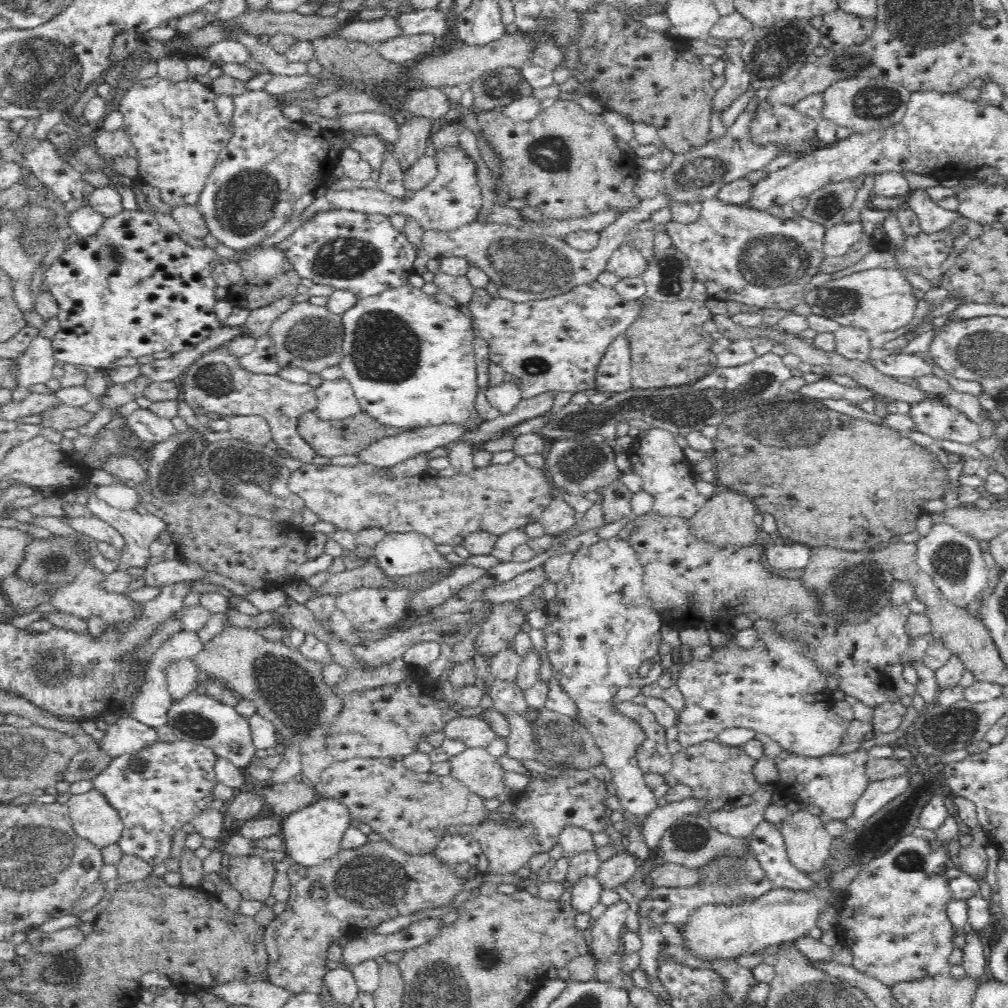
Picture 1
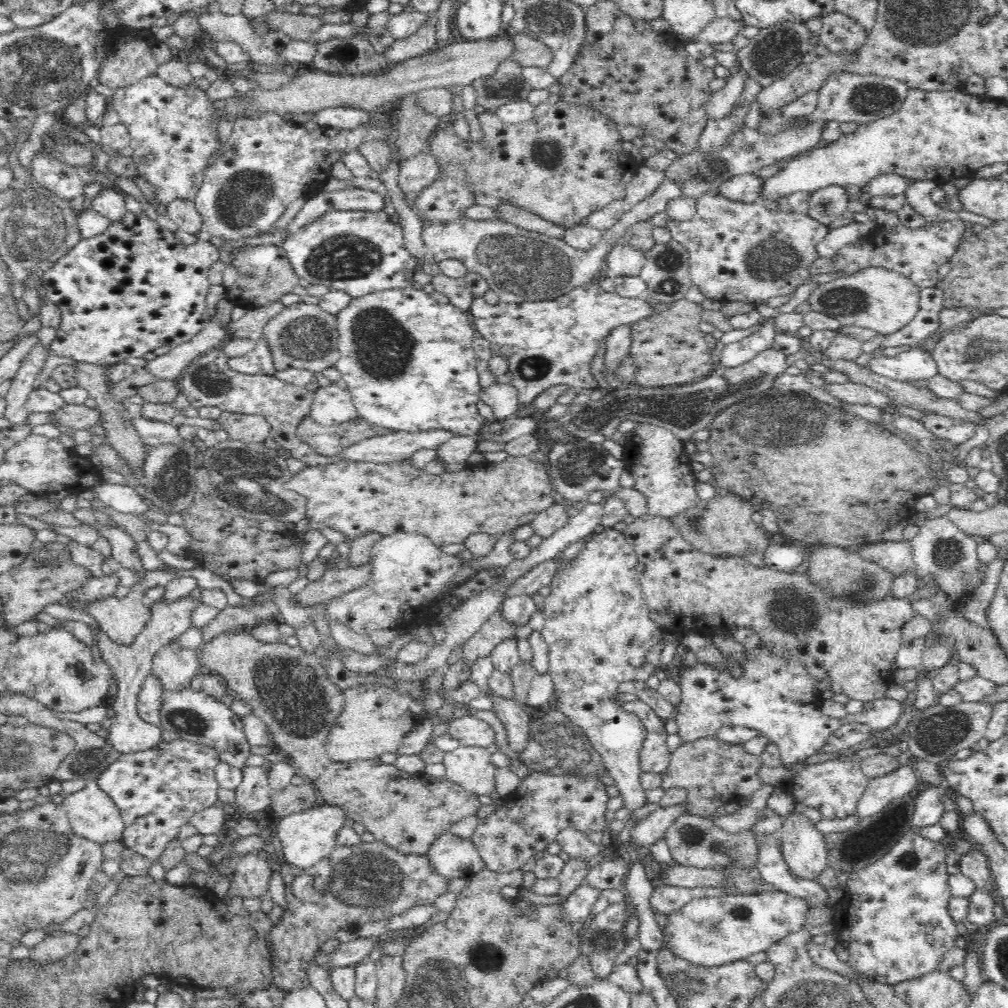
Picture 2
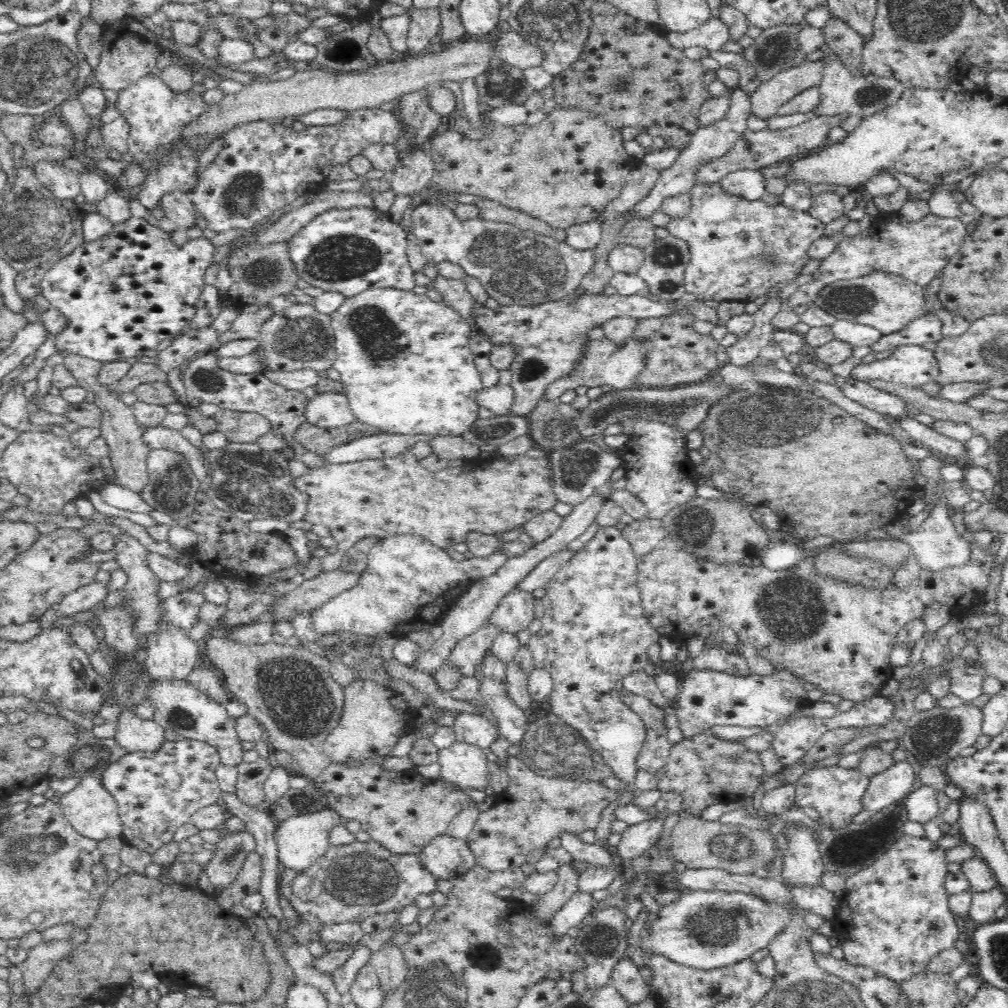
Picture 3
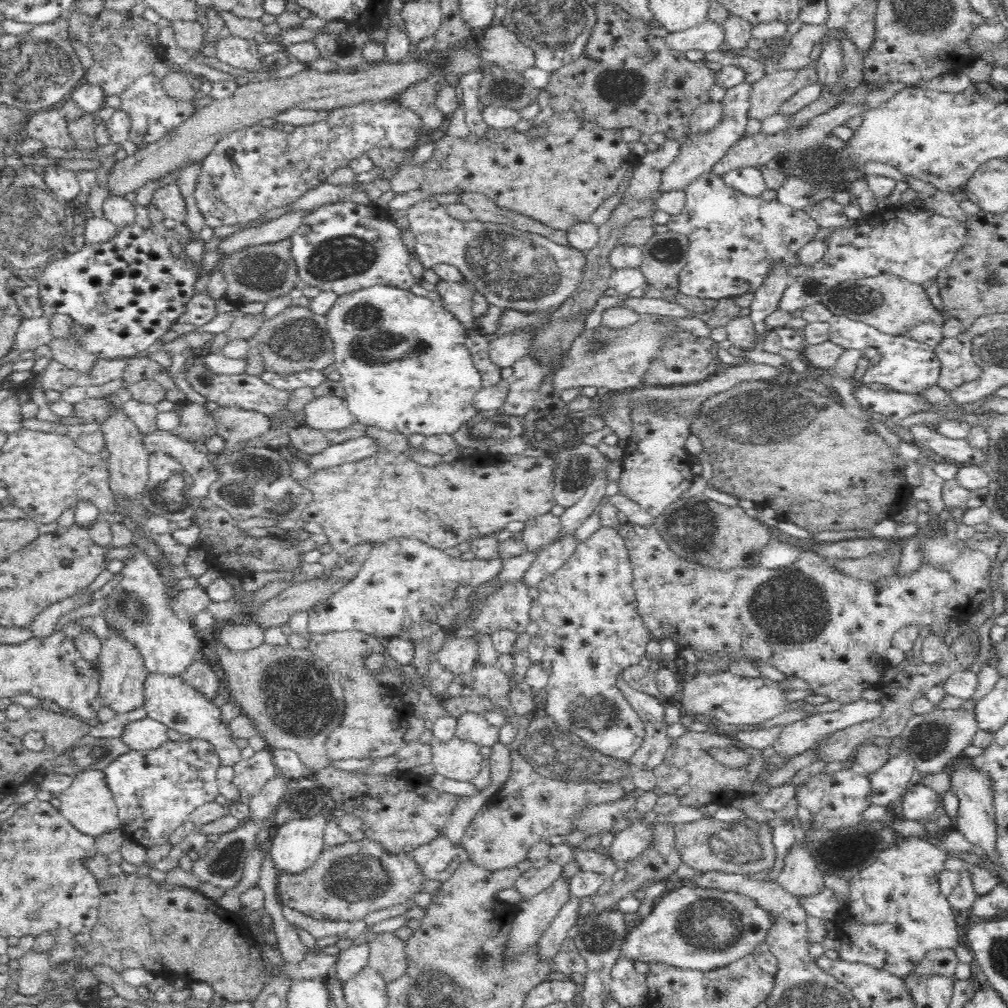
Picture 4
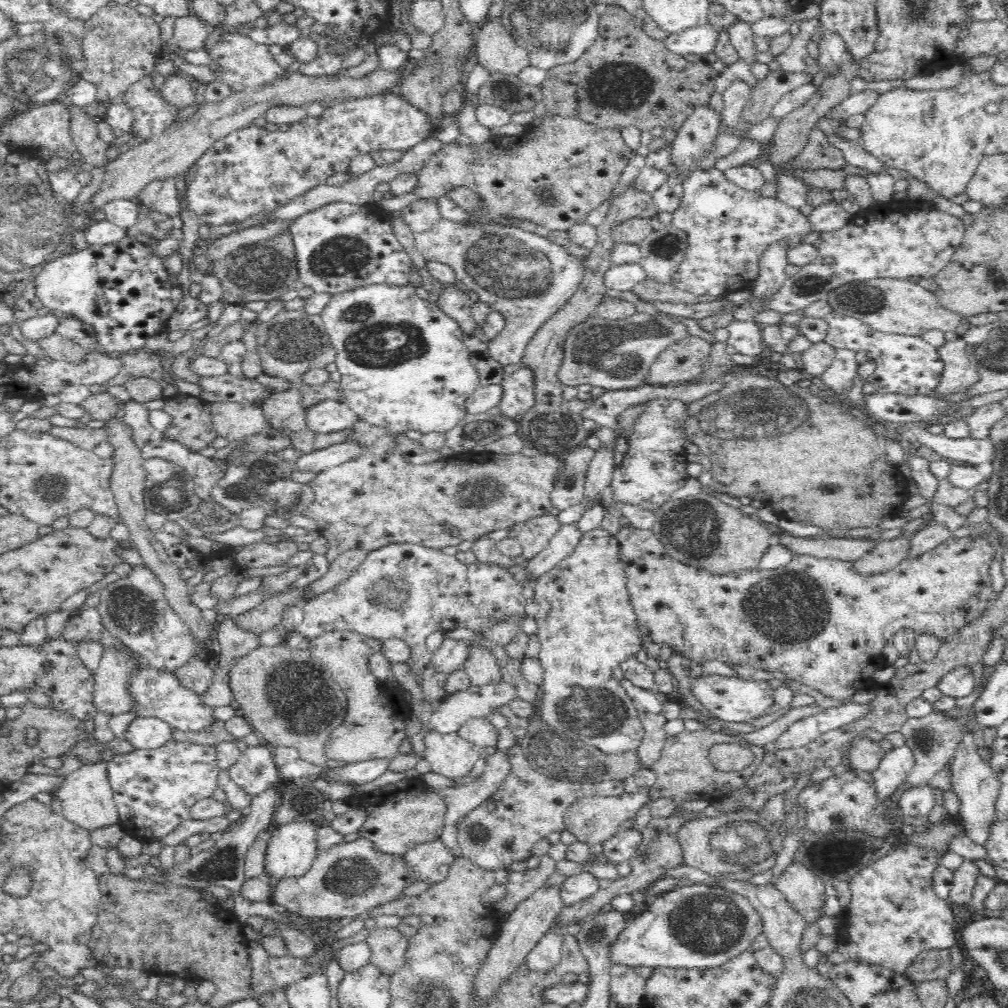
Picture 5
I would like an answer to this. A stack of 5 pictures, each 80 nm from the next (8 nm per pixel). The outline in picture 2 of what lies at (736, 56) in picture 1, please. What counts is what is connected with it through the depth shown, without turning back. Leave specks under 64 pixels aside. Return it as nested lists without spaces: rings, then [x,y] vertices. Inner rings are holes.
[[[733,69],[724,88],[711,93],[711,97],[706,101],[704,107],[705,118],[708,121],[724,118],[732,112],[732,108],[738,102],[744,89],[745,82],[743,78],[745,75],[746,72],[742,73],[738,69]]]

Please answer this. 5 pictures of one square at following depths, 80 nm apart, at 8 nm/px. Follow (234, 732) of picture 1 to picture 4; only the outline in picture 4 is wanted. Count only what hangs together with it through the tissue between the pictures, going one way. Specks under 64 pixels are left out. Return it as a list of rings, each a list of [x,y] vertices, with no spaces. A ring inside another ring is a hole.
[[[147,673],[143,681],[143,708],[149,720],[163,722],[168,728],[173,728],[192,739],[201,739],[214,745],[218,753],[221,766],[234,766],[240,759],[241,749],[233,740],[233,732],[222,720],[221,710],[210,700],[204,698],[200,692],[186,685],[180,675],[166,675],[166,673]]]

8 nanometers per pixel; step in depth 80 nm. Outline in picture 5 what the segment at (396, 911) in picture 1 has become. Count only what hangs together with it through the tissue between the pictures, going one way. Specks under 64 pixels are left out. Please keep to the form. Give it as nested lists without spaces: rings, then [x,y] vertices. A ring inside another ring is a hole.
[[[361,836],[317,850],[306,874],[273,883],[269,901],[283,912],[300,918],[350,921],[365,917],[372,908],[400,899],[403,890],[415,882],[416,877],[403,863],[403,856],[378,852],[367,838]]]

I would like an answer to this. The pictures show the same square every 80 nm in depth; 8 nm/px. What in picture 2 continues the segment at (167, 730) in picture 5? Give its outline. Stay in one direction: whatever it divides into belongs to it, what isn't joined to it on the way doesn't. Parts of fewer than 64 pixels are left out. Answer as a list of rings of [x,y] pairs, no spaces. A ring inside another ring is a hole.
[[[189,595],[174,599],[173,601],[162,601],[162,599],[159,599],[151,602],[150,620],[147,622],[144,630],[138,634],[134,644],[130,644],[128,647],[114,644],[104,630],[102,630],[99,623],[96,623],[97,620],[94,616],[84,610],[70,610],[70,608],[59,603],[50,604],[50,606],[44,608],[45,613],[60,621],[74,620],[84,622],[96,632],[98,648],[101,650],[101,658],[107,662],[107,667],[111,668],[111,672],[113,676],[116,676],[117,681],[117,696],[112,705],[115,716],[112,718],[113,723],[109,727],[109,734],[106,737],[106,742],[117,752],[128,754],[150,750],[150,748],[156,748],[163,741],[163,728],[160,725],[146,722],[139,717],[137,711],[138,696],[142,691],[144,682],[147,680],[146,678],[151,674],[151,662],[154,653],[163,644],[166,644],[167,641],[174,637],[179,637],[183,632],[192,627],[192,612],[196,610],[197,606],[200,606],[200,600],[198,598],[190,598]]]

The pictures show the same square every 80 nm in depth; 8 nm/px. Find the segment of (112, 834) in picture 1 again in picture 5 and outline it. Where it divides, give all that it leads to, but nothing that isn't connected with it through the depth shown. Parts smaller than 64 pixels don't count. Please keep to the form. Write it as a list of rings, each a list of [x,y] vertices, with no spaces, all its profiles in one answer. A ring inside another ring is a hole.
[[[106,761],[74,766],[74,771],[65,776],[53,796],[60,800],[64,817],[89,831],[119,822]]]

